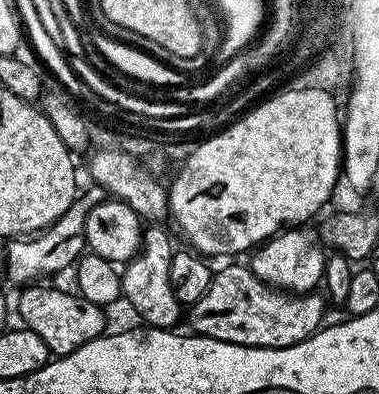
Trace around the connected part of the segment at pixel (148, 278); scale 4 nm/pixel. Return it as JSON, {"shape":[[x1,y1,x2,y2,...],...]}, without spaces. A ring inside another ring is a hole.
{"shape":[[157,222,150,223,144,229,141,238,141,249,137,255,124,265,121,272,121,295,124,303,129,303,144,323,150,328,176,329,177,319,182,319,183,306,175,298,175,290,171,290,171,258,175,251,169,245,169,232]]}

